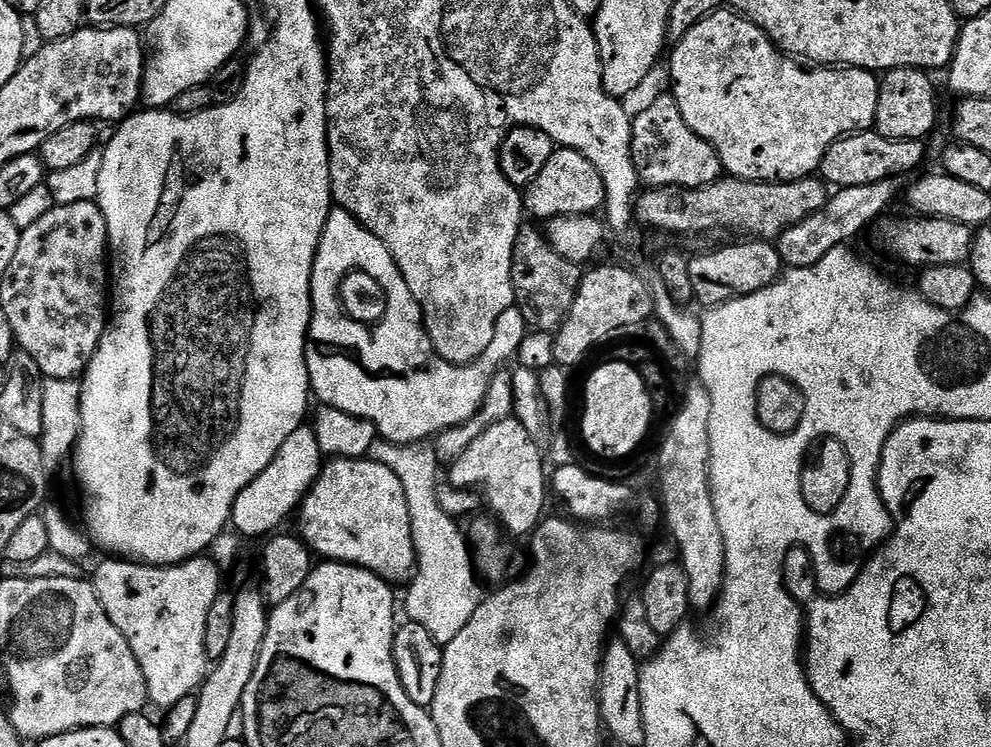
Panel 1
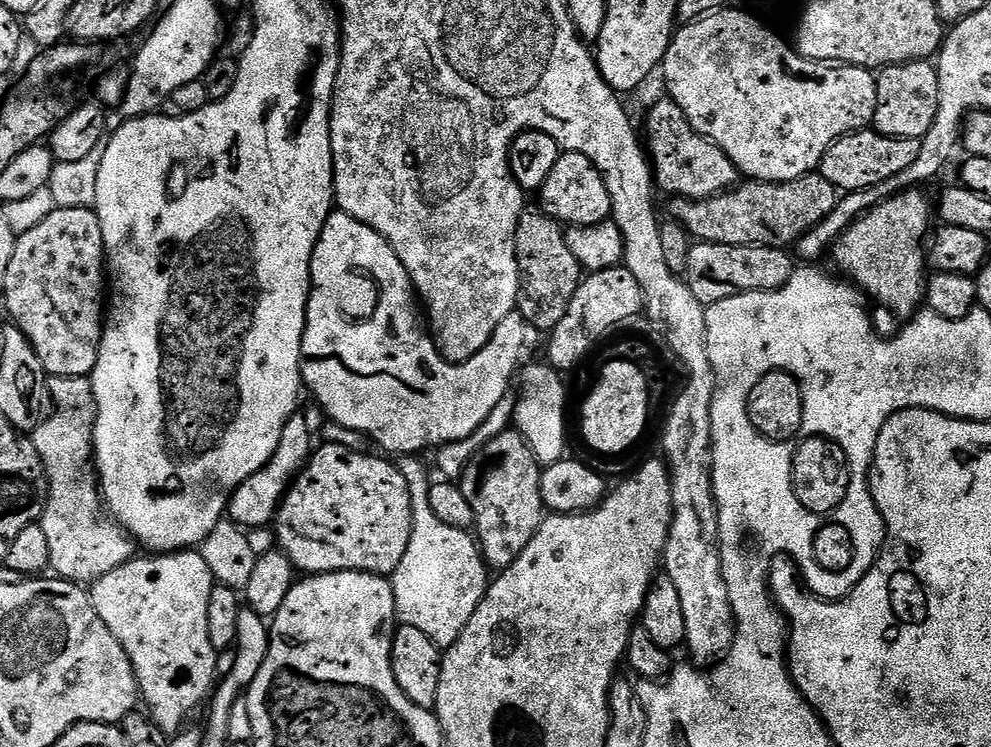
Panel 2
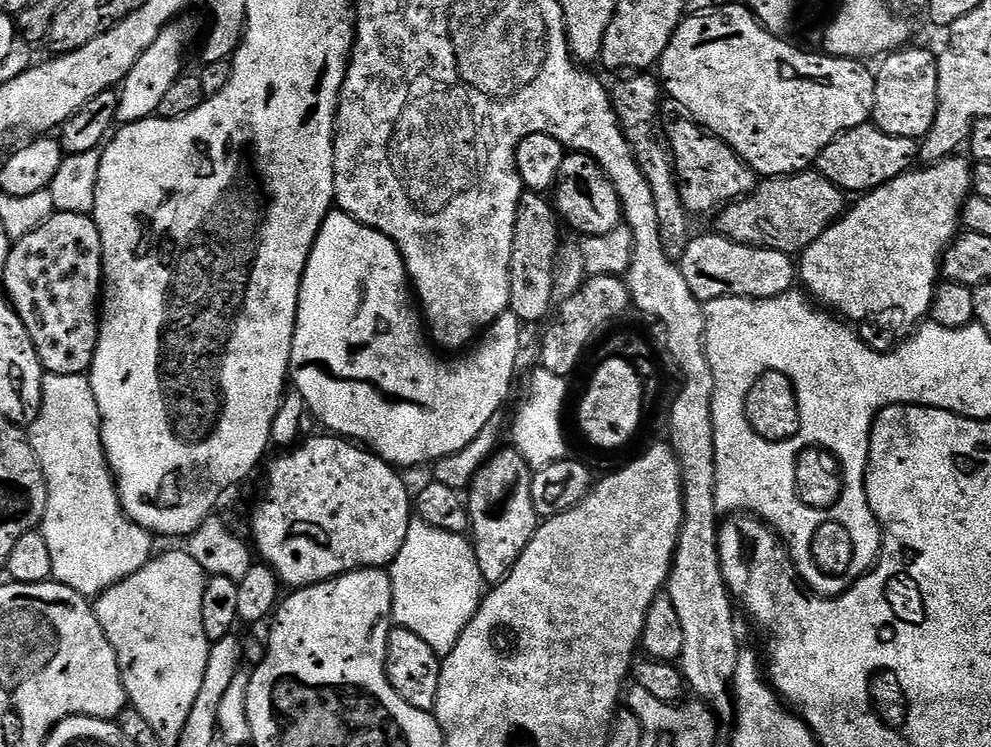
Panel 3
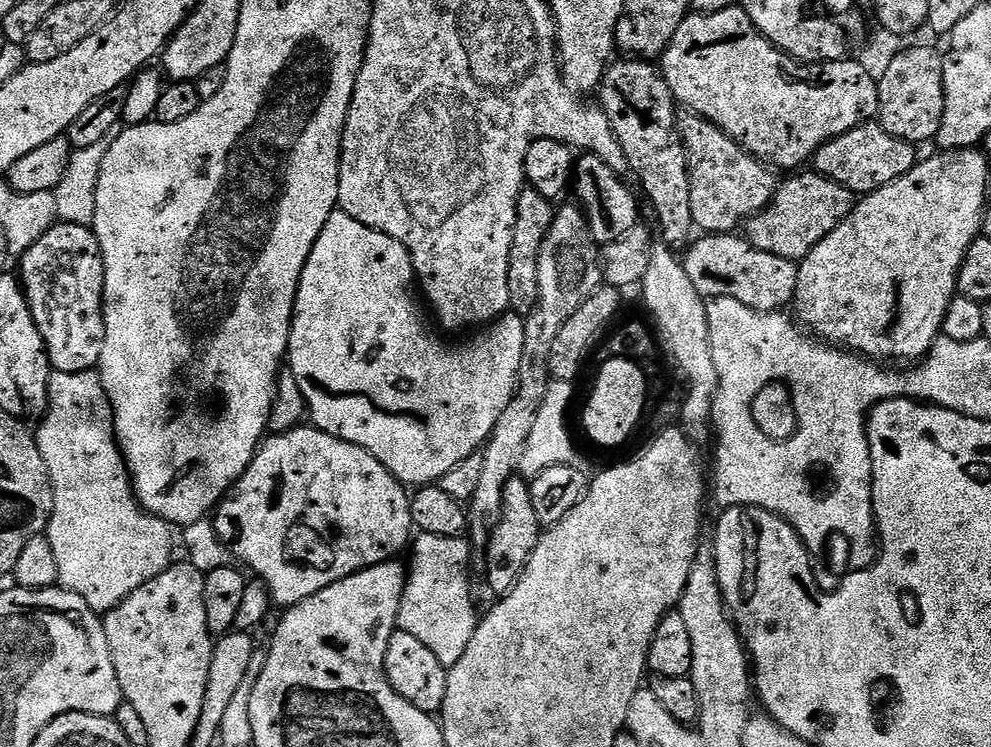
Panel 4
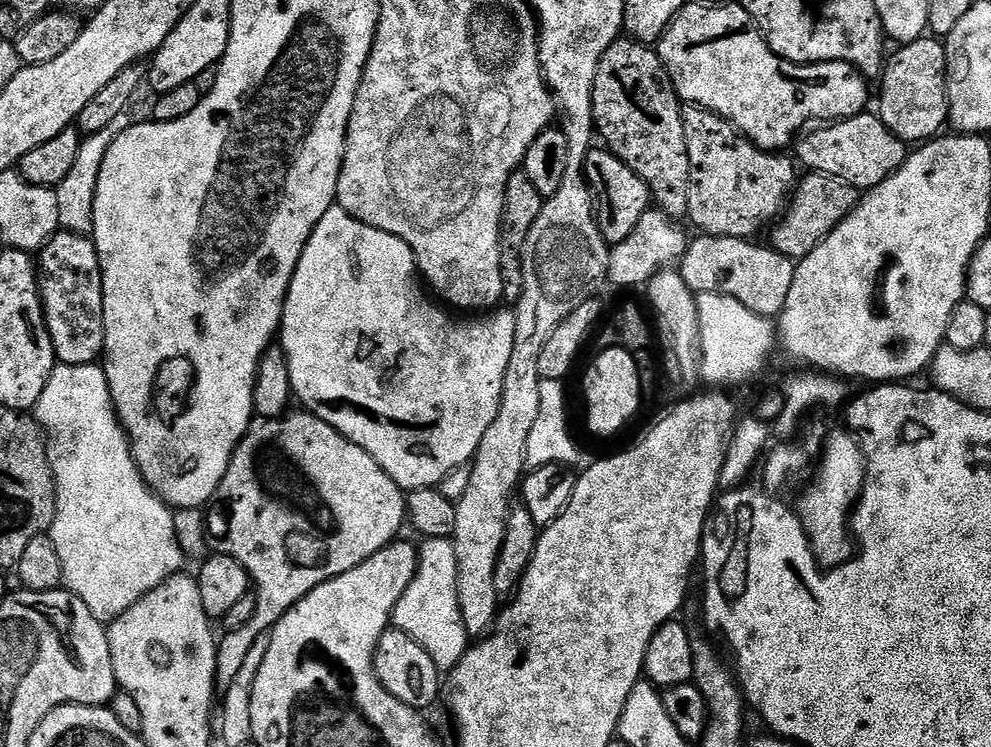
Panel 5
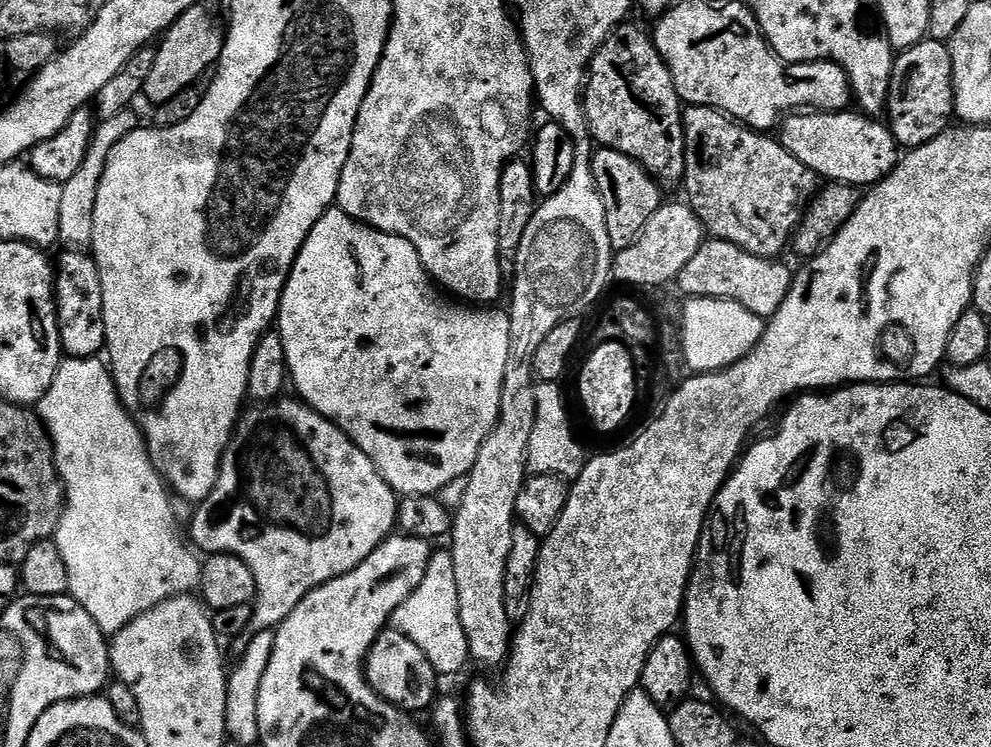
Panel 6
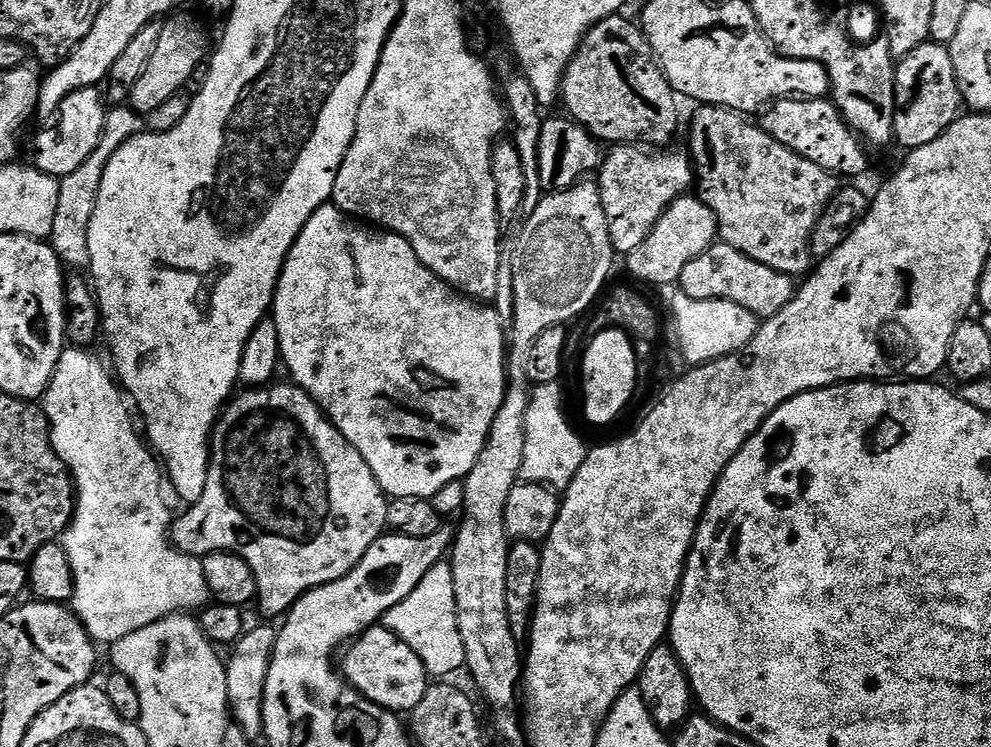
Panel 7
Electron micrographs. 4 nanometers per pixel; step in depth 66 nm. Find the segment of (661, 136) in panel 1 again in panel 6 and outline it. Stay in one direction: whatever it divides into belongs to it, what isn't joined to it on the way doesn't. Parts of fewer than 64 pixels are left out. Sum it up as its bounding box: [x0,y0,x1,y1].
[682,104,818,257]

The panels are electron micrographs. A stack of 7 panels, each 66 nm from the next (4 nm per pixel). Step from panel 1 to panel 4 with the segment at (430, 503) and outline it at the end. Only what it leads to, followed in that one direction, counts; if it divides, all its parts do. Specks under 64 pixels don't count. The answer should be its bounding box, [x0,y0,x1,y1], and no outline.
[396,532,478,669]

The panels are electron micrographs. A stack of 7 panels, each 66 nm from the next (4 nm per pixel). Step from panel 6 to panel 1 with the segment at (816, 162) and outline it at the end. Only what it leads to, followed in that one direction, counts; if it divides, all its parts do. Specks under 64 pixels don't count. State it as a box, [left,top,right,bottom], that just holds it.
[818,130,924,188]

